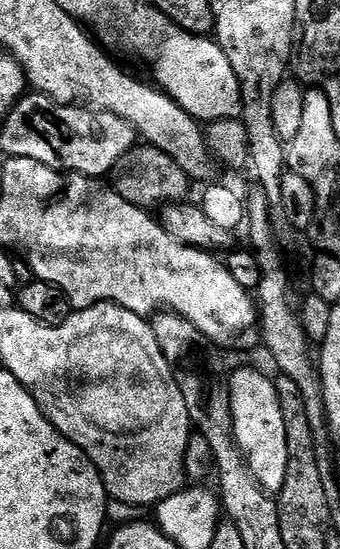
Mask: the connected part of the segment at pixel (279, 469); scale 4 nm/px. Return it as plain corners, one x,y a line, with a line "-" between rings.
260,370
231,371
227,379
232,432
240,453
248,460
248,467
263,490
279,492
286,480
286,423
282,421
282,404
278,404
276,383

